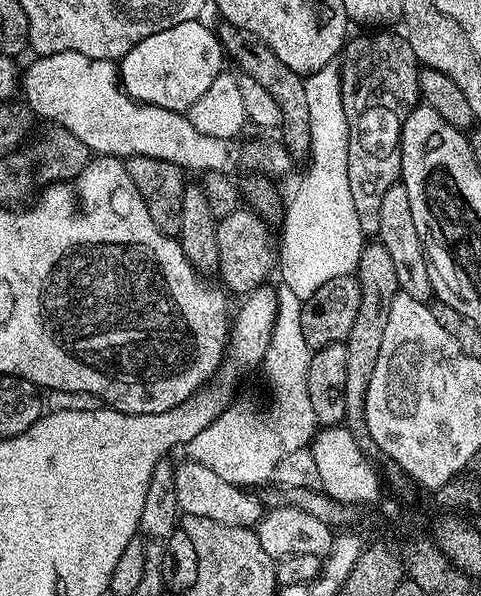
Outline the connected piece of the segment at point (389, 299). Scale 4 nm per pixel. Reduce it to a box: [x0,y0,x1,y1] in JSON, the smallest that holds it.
[344,243,400,451]

